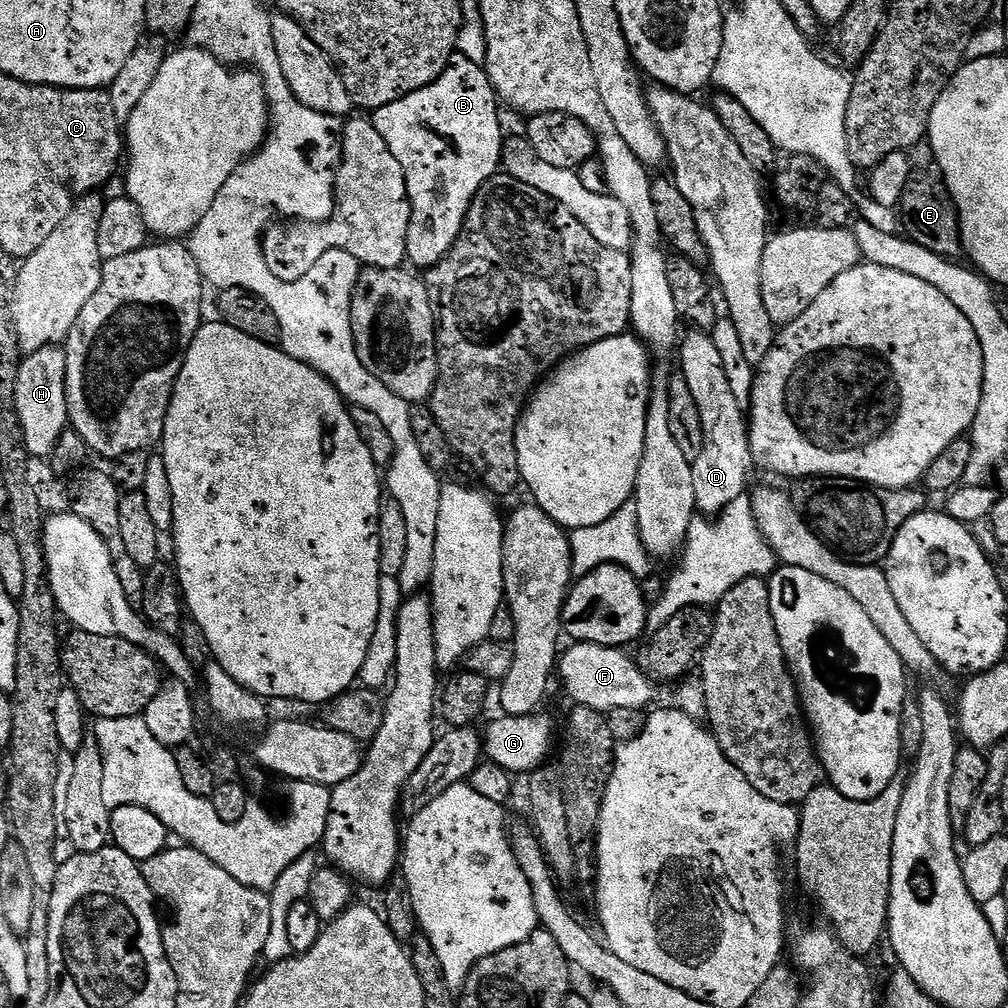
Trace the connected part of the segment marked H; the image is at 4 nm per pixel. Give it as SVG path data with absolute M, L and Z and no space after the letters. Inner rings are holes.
M53 346L29 352L20 361L16 383L16 419L24 437L24 451L29 457L51 457L58 438L69 427L66 402L66 354L63 347Z

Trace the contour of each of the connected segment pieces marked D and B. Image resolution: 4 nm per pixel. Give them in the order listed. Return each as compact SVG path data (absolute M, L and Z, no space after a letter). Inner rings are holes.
M692 330L689 333L678 344L678 372L686 378L686 386L690 386L690 394L694 394L694 402L698 402L698 414L702 418L702 454L692 461L694 498L697 513L715 518L722 510L726 510L726 506L730 506L730 502L734 502L734 498L745 495L748 475L754 472L748 421L745 409L740 408L730 390L721 355L711 335L704 330Z
M454 54L448 60L446 70L433 82L430 86L426 86L422 90L414 90L414 94L398 98L398 102L390 102L390 106L382 106L375 109L371 113L370 119L372 125L378 130L378 134L382 134L382 138L386 141L386 146L390 146L390 154L394 154L394 158L398 158L398 166L402 166L402 174L406 174L406 190L408 191L408 201L412 207L410 214L410 230L406 234L406 250L408 251L406 260L413 269L427 270L433 268L454 246L454 242L460 237L460 231L464 225L466 214L472 205L472 199L478 194L478 190L492 176L497 175L501 171L502 150L506 137L502 134L502 130L498 126L498 97L492 89L492 84L488 81L488 73L477 61L463 54Z

